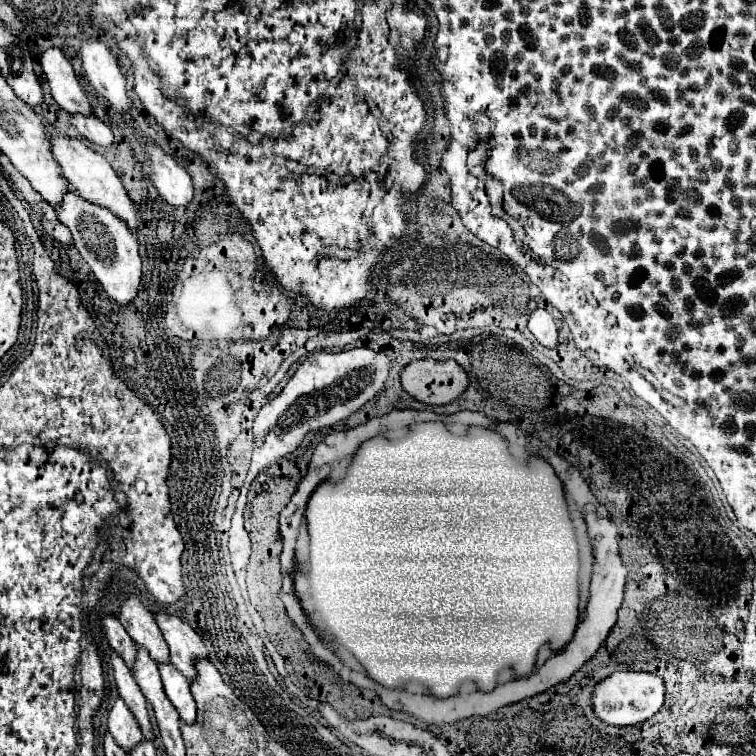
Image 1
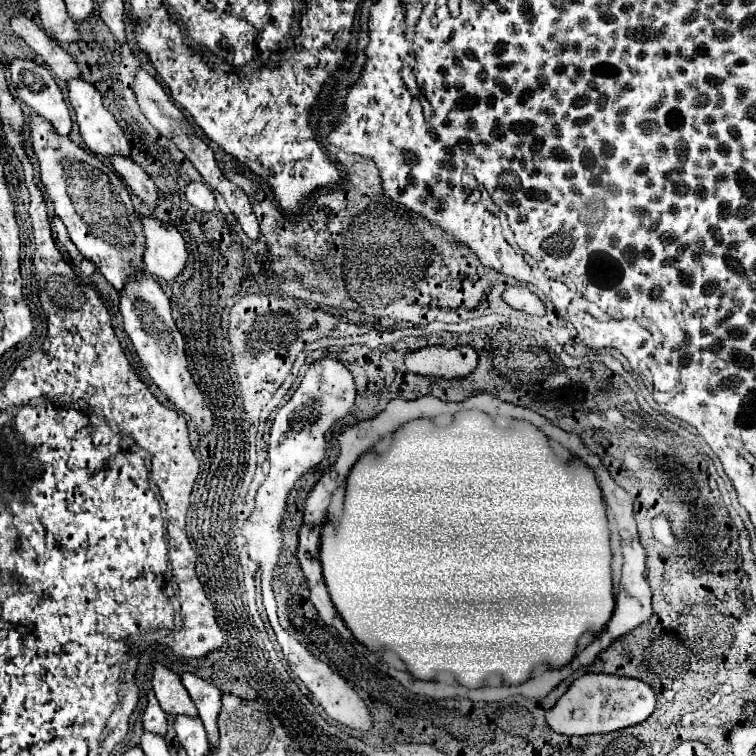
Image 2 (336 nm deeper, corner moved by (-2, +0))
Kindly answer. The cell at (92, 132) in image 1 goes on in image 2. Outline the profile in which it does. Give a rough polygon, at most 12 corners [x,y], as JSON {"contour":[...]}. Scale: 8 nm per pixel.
{"contour":[[112,155],[110,165],[150,207],[158,191],[148,173],[130,157]]}

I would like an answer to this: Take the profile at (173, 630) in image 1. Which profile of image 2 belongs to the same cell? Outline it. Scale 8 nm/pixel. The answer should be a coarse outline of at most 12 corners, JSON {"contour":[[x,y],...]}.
{"contour":[[194,673],[182,683],[198,709],[210,745],[218,741],[220,689]]}

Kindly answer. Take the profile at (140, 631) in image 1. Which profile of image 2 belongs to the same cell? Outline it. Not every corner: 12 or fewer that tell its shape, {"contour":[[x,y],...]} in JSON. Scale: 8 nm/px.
{"contour":[[152,665],[152,687],[170,715],[196,715],[180,675]]}

